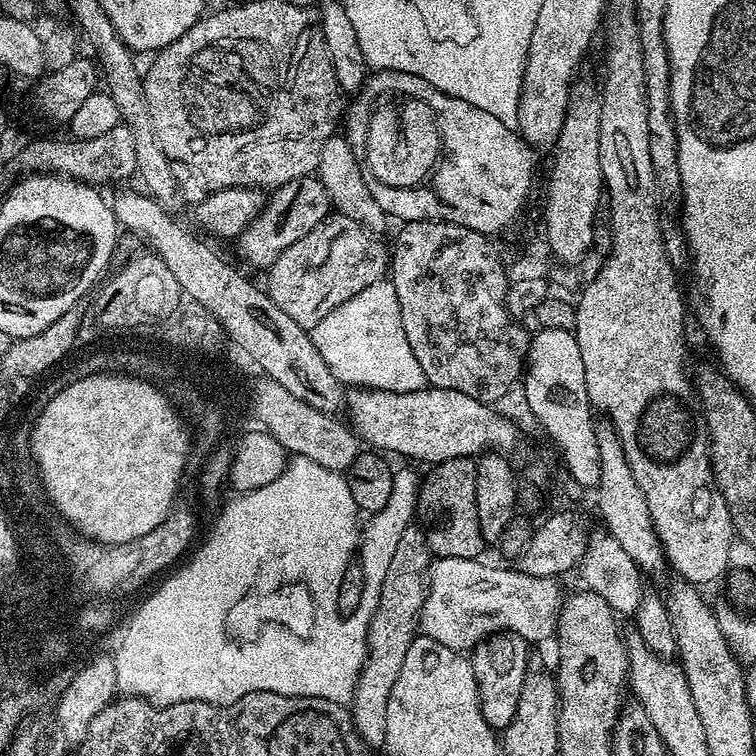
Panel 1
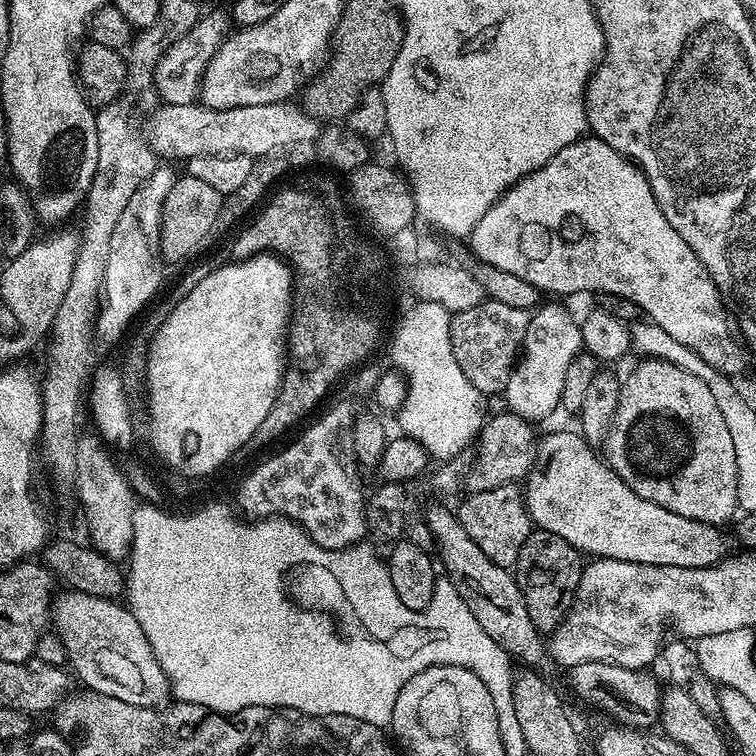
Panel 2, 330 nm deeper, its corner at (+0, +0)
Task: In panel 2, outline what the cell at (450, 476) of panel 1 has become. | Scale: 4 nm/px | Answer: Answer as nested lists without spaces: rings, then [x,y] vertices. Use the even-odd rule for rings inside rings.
[[[515,483],[494,486],[494,490],[473,492],[465,497],[460,508],[458,507],[458,515],[466,534],[474,538],[474,546],[478,546],[478,550],[482,550],[482,554],[486,554],[490,562],[511,569],[522,550],[522,544],[534,530],[521,485]]]

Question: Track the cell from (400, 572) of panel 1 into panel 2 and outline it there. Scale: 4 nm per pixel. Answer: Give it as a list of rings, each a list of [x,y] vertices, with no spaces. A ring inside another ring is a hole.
[[[502,410],[496,417],[485,419],[484,427],[480,430],[480,435],[475,441],[476,461],[471,462],[467,469],[466,488],[469,493],[481,492],[482,490],[494,490],[494,486],[506,486],[523,481],[532,468],[536,460],[536,446],[538,443],[537,430],[531,423],[523,418],[518,417],[509,410]]]

